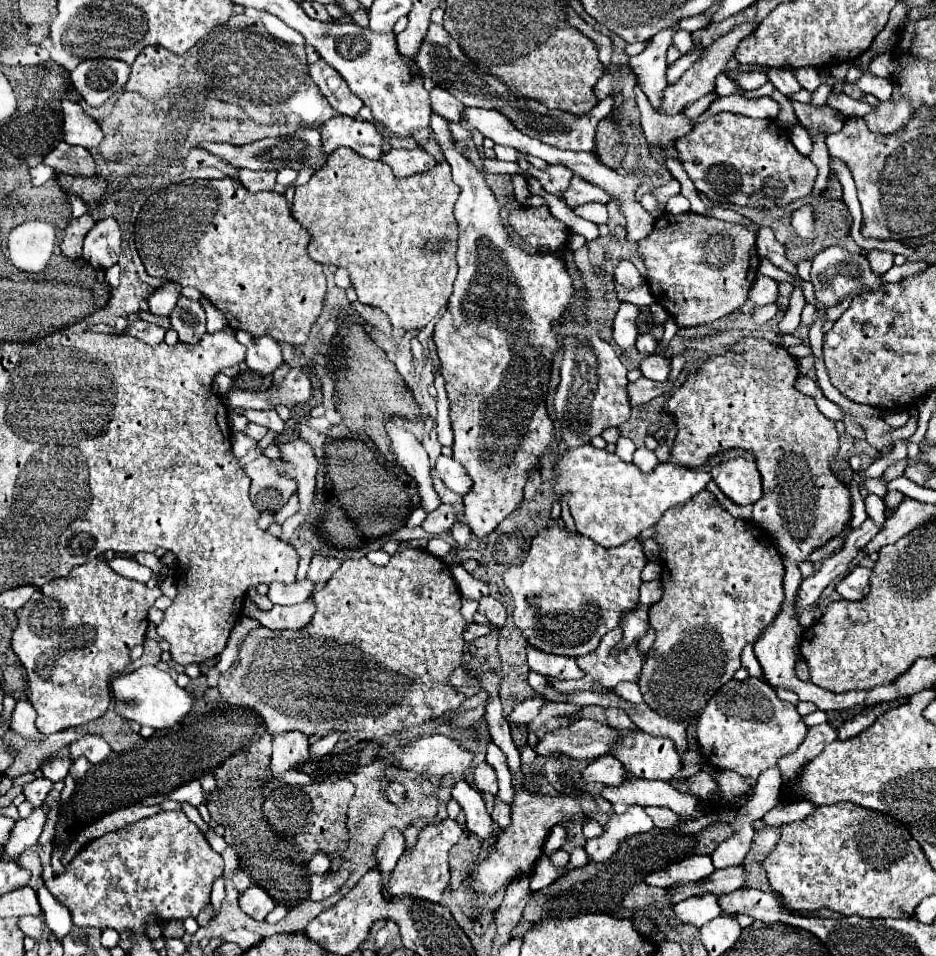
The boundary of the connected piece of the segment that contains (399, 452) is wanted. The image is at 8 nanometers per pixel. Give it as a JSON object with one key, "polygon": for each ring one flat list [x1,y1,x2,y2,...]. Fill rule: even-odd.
{"polygon":[[389,419,385,425,385,433,391,441,391,449,395,453,395,461,417,481,421,493,421,507,433,511,441,505,439,495,433,489,431,481,431,465,427,451,423,449,421,441,399,421]]}

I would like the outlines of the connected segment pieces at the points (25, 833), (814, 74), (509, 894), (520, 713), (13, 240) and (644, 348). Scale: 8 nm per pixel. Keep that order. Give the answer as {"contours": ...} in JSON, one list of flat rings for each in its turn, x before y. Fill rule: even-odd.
{"contours":[[[41,805,27,819,19,819,15,823,7,845,3,847,3,853,7,855,7,859,19,857,27,847,33,847,37,843,37,837,41,835,41,829,47,819,47,811,49,811,49,807]],[[803,67,799,69,792,69,796,80,802,86,803,89,810,92,815,91,823,83,835,84,835,80,832,83,831,78,822,78,819,72,813,67]],[[522,875,513,880,506,888,505,898,501,906,515,906,530,893,530,877]],[[533,693,533,695,529,695,525,701,521,701,521,703,517,703,515,705,515,709,511,711,511,715,507,717,511,723,523,723,523,725,527,725,527,723,531,723,533,721,533,717,539,713,539,709,541,709,541,705,545,705,549,699,543,695,543,693]],[[27,221,15,227,7,239,7,257,9,261,29,273,39,273,45,269,53,245,55,245,55,229,49,223]],[[639,335,637,337,637,351,639,351,639,355,643,355,643,357,647,357,647,355,653,355,655,353,655,349,657,349,657,339,653,337,653,335]]]}

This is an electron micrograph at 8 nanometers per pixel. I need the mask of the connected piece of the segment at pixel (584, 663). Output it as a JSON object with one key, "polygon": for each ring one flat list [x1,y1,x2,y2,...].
{"polygon":[[621,627,613,629,611,633,607,633,607,635,603,637,603,641,599,643,599,647,597,647,593,653,587,653,587,655,583,655,583,657,575,657,577,665,579,665,581,671,585,673,581,679,577,679,577,681,547,679,549,685,551,685,559,695,571,695,571,693,577,693,577,691,593,691,597,685,601,685,603,689,611,691,611,689,615,689,615,685,621,683,621,681,639,681,639,675,641,675,641,669,643,669,643,663,645,663,643,653,639,651,637,643,633,643,633,645,629,645,625,651,613,655,613,649,621,643,621,639,623,639]]}

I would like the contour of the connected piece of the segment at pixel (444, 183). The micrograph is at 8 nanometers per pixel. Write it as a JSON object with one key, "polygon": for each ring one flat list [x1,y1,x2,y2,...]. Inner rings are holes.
{"polygon":[[339,147,327,157,327,163,309,179,307,185,295,189,291,215,311,231,309,255,313,261,347,269,357,299,387,313,393,329,421,331,439,313,439,309,447,305,449,295,453,293,459,239,453,205,459,193,459,187,451,179,451,167,445,161,437,163,427,173,399,179,383,161,357,157,353,149]]}

